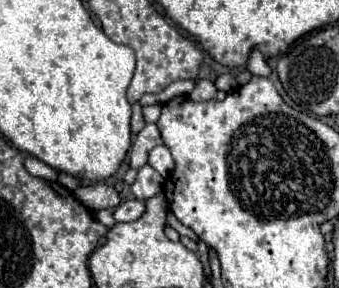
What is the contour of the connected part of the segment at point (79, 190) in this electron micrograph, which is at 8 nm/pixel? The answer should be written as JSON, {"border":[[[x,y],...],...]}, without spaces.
{"border":[[[91,184],[91,186],[77,186],[73,190],[75,198],[87,208],[87,210],[101,210],[109,208],[113,210],[115,206],[121,204],[121,198],[113,186],[107,184]]]}

